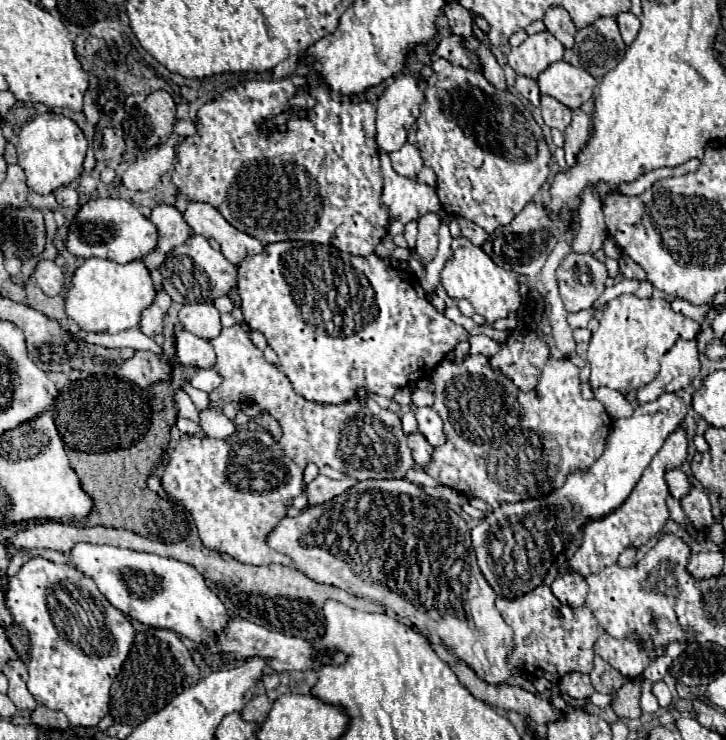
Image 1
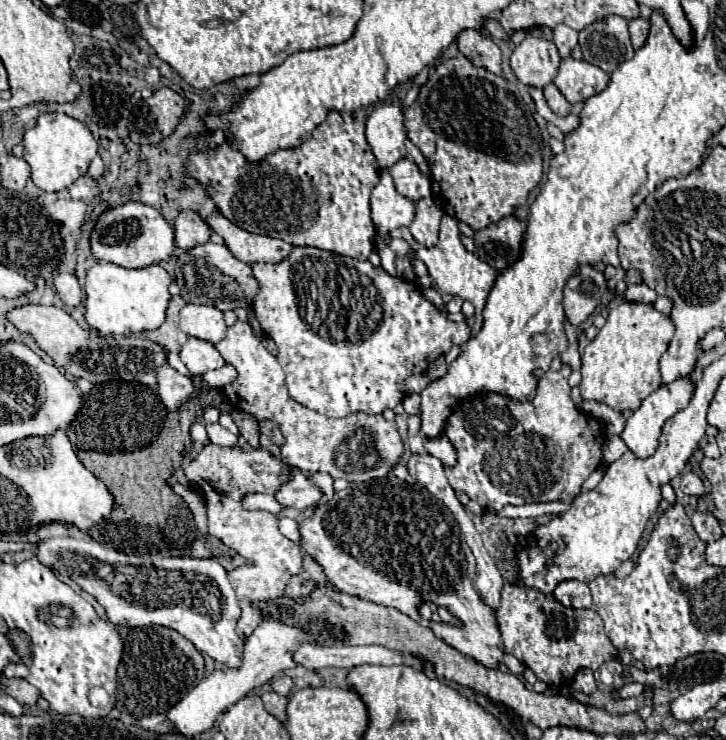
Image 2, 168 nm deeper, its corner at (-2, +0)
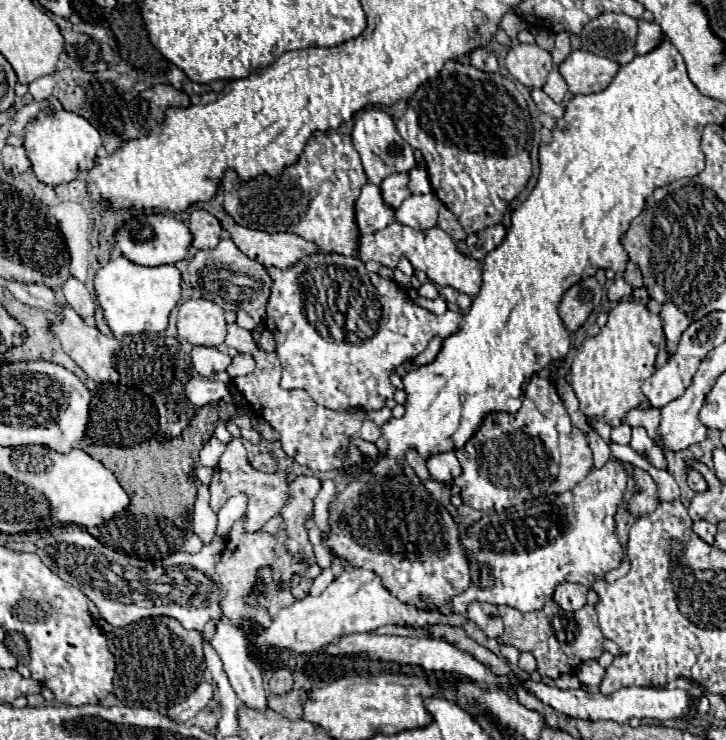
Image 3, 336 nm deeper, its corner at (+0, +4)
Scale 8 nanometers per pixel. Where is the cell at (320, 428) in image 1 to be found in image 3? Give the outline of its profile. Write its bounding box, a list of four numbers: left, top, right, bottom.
[218,325,380,471]

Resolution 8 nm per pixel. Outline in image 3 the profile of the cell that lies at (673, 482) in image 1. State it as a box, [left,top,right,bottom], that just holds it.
[686,469,706,491]

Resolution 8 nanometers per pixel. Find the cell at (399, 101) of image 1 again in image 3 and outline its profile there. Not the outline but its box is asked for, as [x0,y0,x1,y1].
[352,107,416,185]

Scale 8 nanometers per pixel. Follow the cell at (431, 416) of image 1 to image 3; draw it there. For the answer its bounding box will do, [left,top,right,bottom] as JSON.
[426,451,460,483]

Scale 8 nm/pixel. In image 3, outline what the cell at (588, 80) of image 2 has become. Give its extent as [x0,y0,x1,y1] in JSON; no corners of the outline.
[560,49,618,93]

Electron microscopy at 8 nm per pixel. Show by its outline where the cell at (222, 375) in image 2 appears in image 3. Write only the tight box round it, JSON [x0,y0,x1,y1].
[226,355,254,377]

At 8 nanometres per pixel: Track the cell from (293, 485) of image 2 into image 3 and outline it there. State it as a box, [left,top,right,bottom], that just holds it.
[210,439,290,531]

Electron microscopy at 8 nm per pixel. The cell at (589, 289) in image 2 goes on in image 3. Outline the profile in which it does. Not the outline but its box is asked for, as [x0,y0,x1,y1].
[558,277,602,331]

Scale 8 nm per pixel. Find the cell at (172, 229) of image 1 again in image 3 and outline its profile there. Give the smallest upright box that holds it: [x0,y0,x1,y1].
[188,209,220,249]

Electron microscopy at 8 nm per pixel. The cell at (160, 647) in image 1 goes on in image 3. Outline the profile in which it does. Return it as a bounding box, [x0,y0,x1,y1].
[112,617,204,711]

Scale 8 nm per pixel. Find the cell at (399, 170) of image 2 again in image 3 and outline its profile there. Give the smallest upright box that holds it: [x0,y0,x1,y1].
[380,175,410,207]

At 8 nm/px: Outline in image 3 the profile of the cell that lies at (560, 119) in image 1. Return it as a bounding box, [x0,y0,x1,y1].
[544,69,568,103]

